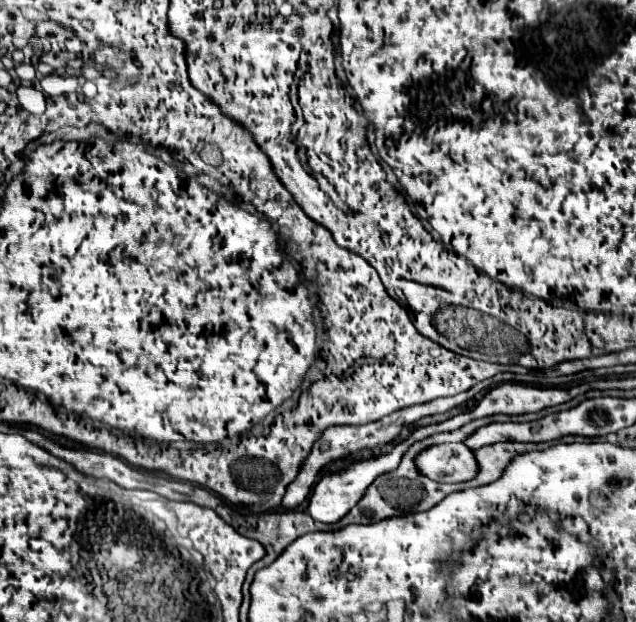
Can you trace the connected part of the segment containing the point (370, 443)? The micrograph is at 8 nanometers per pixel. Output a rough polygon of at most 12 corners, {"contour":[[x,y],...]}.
{"contour":[[494,381],[382,417],[330,427],[288,485],[284,509],[308,497],[322,467],[384,447],[414,421],[446,413]]}

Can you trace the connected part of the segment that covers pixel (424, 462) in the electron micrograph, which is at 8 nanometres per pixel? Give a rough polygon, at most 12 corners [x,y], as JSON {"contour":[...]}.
{"contour":[[464,443],[432,445],[416,457],[430,479],[470,481],[480,471]]}

